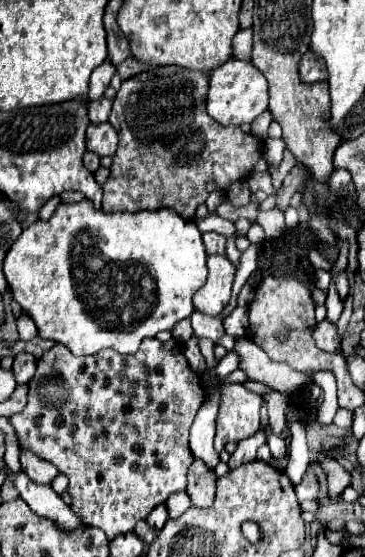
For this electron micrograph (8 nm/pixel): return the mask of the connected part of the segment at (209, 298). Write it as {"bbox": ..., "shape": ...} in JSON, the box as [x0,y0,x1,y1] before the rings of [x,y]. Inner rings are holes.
{"bbox":[193,254,235,316],"shape":[[[215,254],[207,258],[207,264],[209,264],[209,278],[205,286],[201,286],[195,292],[193,304],[199,312],[217,316],[231,298],[235,266],[225,256],[215,256]]]}

